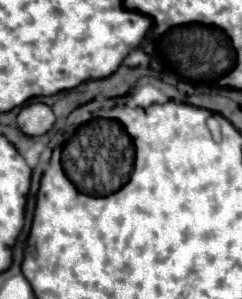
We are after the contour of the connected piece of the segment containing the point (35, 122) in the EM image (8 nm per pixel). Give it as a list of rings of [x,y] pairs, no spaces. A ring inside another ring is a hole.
[[[34,102],[34,104],[28,104],[20,110],[16,122],[24,134],[42,136],[54,126],[56,118],[54,118],[54,112],[50,106],[42,104],[42,102]]]

